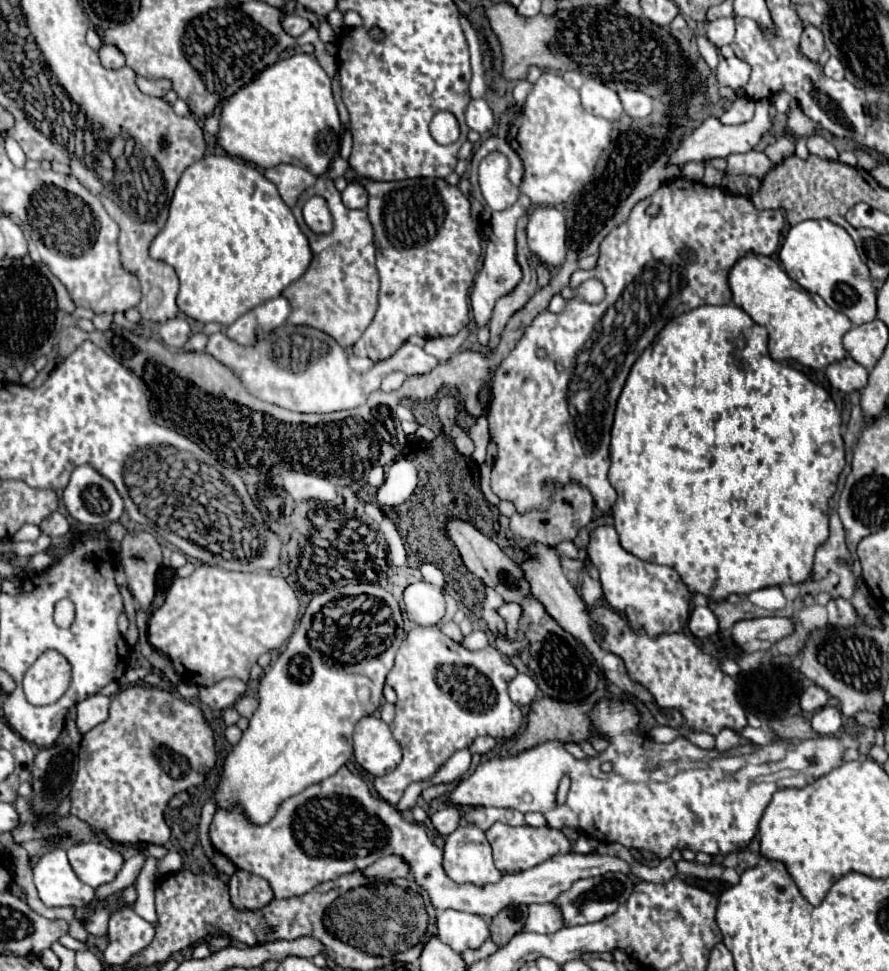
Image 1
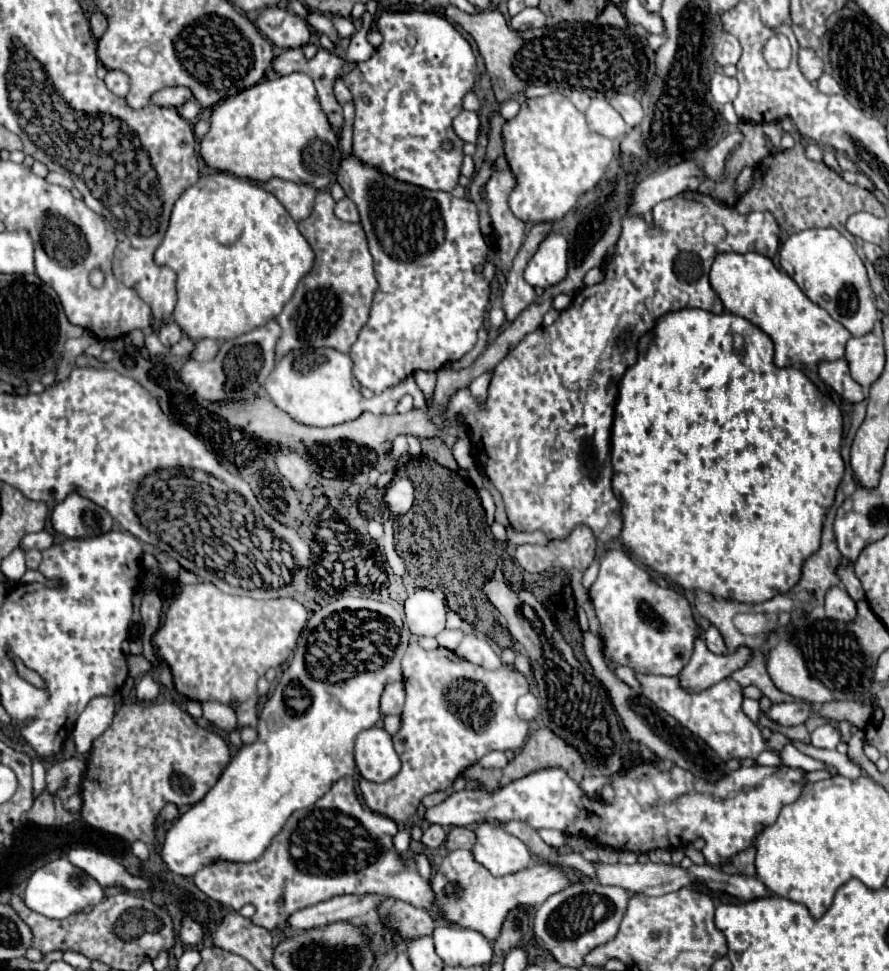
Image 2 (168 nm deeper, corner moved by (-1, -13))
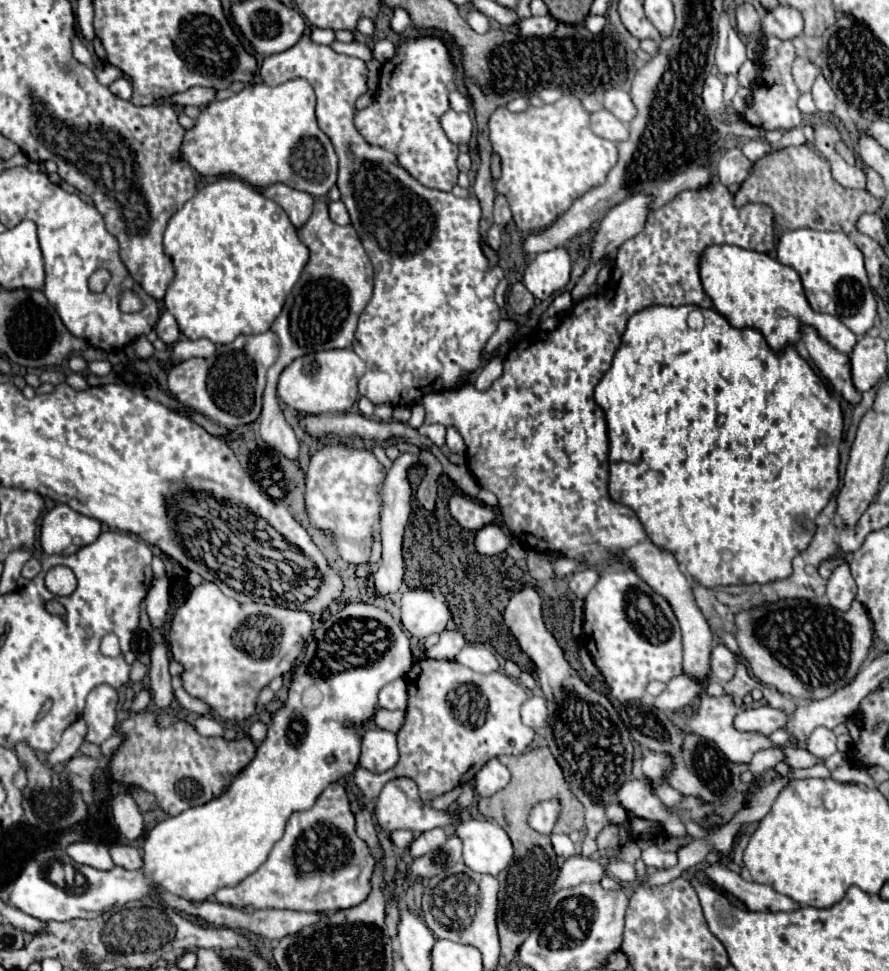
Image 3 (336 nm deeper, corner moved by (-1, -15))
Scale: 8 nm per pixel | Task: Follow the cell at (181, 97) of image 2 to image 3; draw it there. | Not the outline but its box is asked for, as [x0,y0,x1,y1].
[170,88,216,106]

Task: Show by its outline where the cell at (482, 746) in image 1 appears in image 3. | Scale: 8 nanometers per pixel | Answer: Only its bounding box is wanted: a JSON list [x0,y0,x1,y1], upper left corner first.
[476,758,510,796]

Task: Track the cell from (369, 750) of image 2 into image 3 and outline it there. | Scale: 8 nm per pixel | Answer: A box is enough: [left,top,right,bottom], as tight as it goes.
[360,728,398,774]

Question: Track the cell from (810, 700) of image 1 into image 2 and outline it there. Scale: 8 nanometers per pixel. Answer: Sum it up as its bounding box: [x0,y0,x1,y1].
[766,702,810,726]

